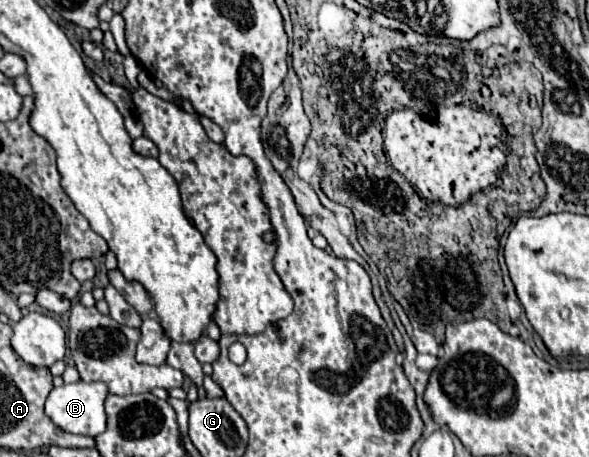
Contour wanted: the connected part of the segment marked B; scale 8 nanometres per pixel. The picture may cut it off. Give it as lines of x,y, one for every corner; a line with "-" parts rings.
73,382
63,384
59,388
53,388
45,402
45,414
51,418
55,426
59,426
63,432
71,434
83,434
83,436
97,436
105,430
105,408
103,402
107,398
107,388
101,382

